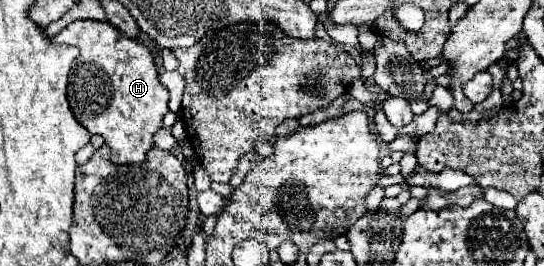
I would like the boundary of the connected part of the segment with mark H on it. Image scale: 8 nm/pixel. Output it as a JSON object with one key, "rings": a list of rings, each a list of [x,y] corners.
{"rings":[[[95,20],[71,22],[51,42],[73,44],[81,52],[73,62],[67,86],[67,100],[77,122],[105,138],[113,164],[141,164],[147,150],[153,148],[153,134],[169,112],[169,94],[159,82],[151,52],[109,22]]]}

